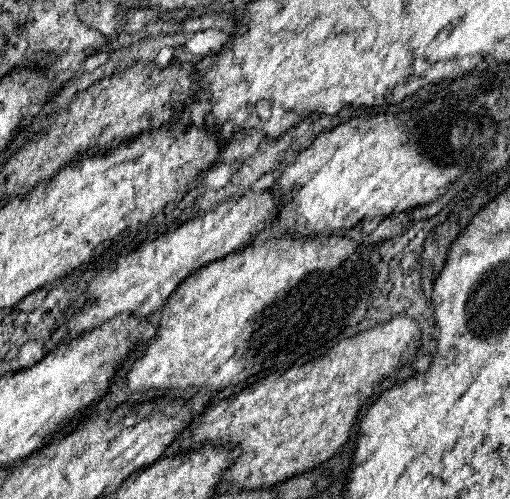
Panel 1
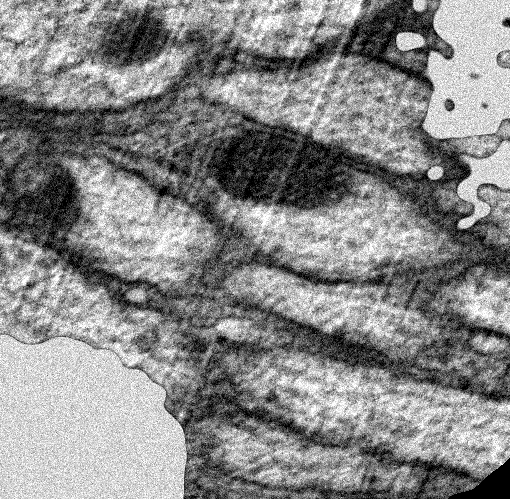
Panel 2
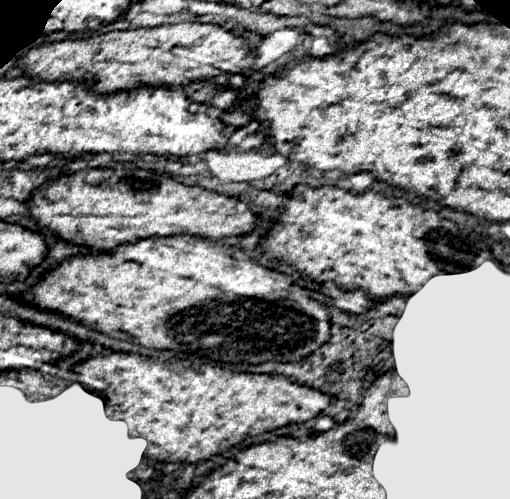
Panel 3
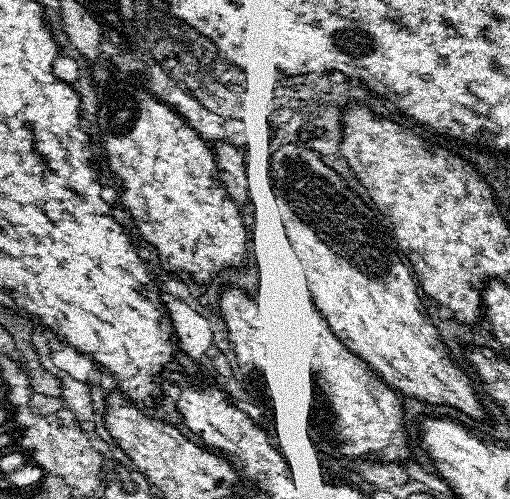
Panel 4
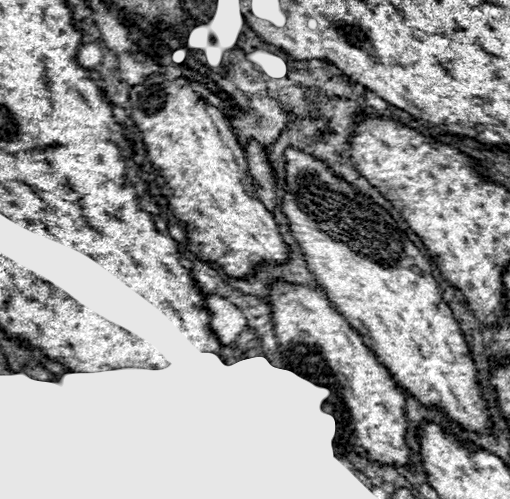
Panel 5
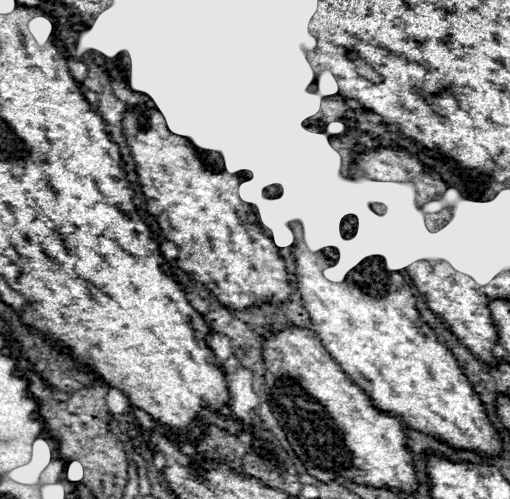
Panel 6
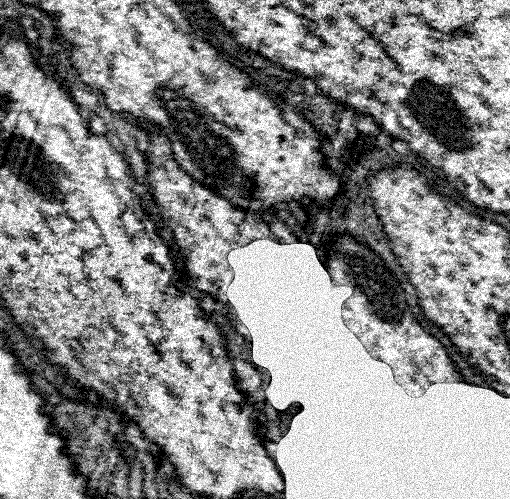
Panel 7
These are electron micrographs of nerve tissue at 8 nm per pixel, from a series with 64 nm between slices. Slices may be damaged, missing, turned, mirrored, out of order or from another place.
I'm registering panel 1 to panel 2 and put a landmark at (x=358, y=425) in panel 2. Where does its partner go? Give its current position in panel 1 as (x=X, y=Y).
(x=56, y=204)

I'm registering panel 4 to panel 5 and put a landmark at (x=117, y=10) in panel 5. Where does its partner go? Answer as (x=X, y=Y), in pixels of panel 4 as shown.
(x=95, y=28)

